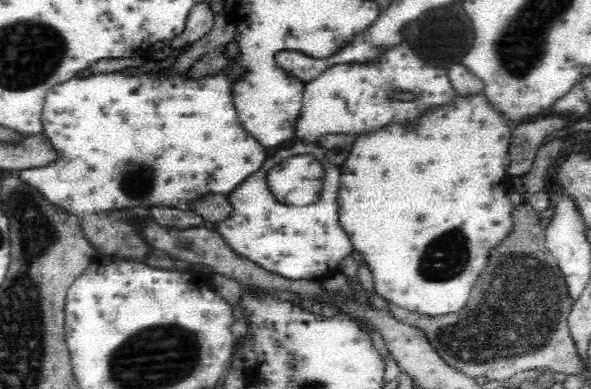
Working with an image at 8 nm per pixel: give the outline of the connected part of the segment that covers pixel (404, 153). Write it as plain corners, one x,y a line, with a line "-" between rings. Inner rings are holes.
477,92
476,95
458,96
451,104
443,107
432,108
417,116
412,124
389,123
387,127
381,127
379,131
369,132
365,136
359,136
355,140
355,146
349,150
349,158
340,167
339,187
339,220
341,228
351,239
354,250
363,254
364,262
371,268
374,291
383,299
394,302
401,309
427,315
428,317
459,312
469,300
474,282
483,272
487,264
490,250
502,242
511,232
513,226
514,205
505,196
509,192
509,176
507,176
507,148
511,139
514,124
511,124
501,111
496,111
493,104
484,95

